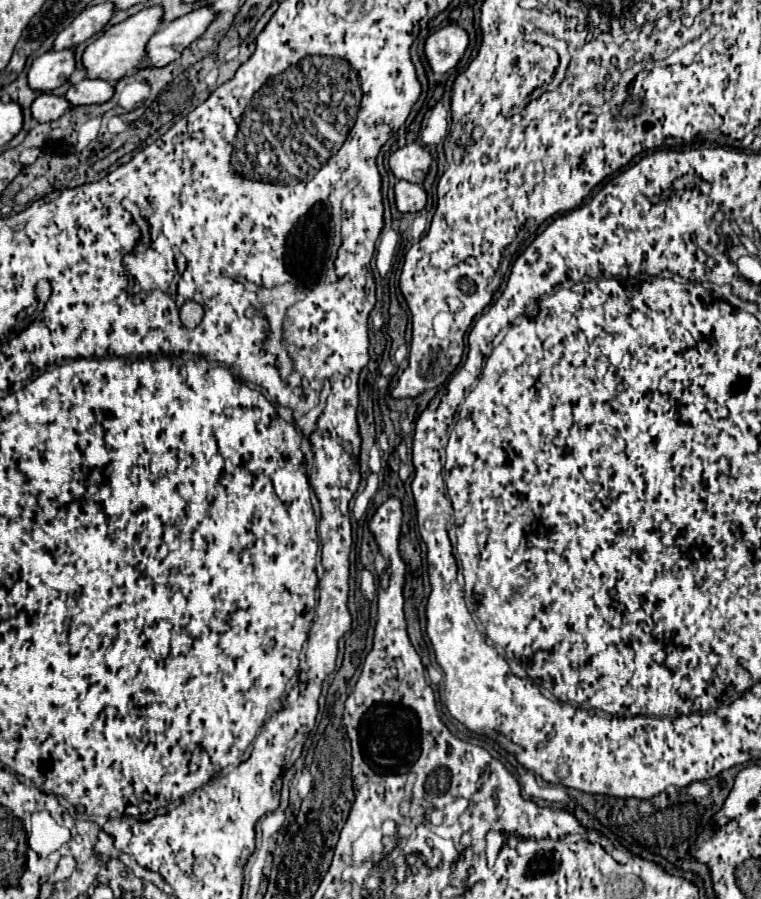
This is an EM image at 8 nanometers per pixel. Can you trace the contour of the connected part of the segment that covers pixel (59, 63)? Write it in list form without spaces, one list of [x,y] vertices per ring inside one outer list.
[[[74,48],[48,50],[46,54],[38,56],[32,62],[32,68],[28,72],[28,84],[34,90],[50,92],[54,88],[60,88],[64,82],[68,82],[74,70],[76,70]]]

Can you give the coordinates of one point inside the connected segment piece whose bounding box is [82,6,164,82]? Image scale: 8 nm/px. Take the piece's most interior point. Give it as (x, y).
(122, 48)

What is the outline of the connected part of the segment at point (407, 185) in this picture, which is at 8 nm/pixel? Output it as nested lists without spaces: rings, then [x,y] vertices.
[[[396,182],[394,186],[394,204],[398,208],[398,212],[406,214],[416,214],[426,206],[426,192],[420,184],[412,184],[412,182]]]

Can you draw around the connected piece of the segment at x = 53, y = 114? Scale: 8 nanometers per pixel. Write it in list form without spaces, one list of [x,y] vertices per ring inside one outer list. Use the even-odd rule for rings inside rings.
[[[40,94],[32,104],[32,116],[38,122],[50,122],[50,120],[58,120],[68,108],[70,102],[64,96]]]

